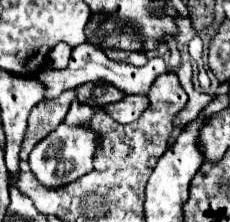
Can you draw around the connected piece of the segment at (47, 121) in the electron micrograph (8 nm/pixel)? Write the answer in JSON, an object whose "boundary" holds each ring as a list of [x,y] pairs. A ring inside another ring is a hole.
{"boundary":[[[66,90],[64,94],[60,94],[58,98],[50,100],[50,102],[40,102],[32,108],[30,116],[28,116],[28,130],[24,136],[24,144],[22,144],[22,152],[20,152],[20,160],[28,160],[28,154],[32,152],[32,148],[46,138],[66,116],[70,102],[76,98],[74,90]]]}

